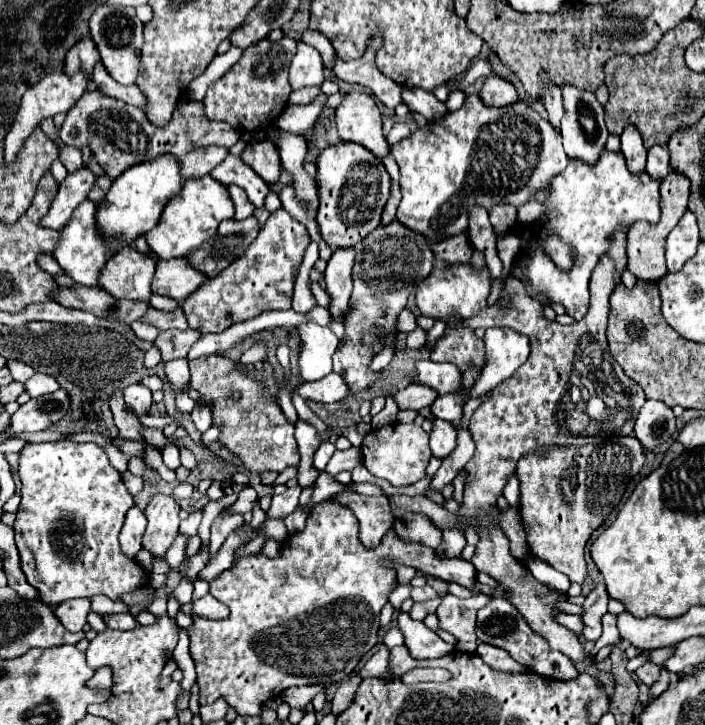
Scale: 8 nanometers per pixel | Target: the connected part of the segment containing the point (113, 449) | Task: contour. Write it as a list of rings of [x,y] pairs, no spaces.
[[[77,433],[77,435],[65,435],[63,439],[65,439],[65,441],[71,441],[71,443],[89,443],[89,441],[91,441],[91,443],[97,443],[97,445],[101,445],[101,447],[105,449],[111,465],[113,465],[119,473],[129,471],[129,459],[131,459],[131,455],[123,453],[123,451],[113,443],[111,437],[103,437],[103,435],[99,435],[99,433]]]

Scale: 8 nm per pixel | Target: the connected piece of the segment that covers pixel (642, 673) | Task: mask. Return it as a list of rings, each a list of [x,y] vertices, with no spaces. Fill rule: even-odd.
[[[645,663],[643,667],[639,667],[639,669],[635,671],[635,675],[639,677],[639,681],[643,681],[643,683],[649,687],[649,685],[653,685],[653,683],[659,679],[659,671],[661,671],[659,665],[655,665],[655,663]]]

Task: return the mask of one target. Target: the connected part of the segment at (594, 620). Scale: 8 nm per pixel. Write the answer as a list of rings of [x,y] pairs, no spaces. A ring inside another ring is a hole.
[[[599,583],[587,595],[587,601],[583,603],[583,607],[585,607],[585,613],[583,613],[583,619],[585,619],[583,637],[587,641],[597,641],[601,637],[601,615],[607,613],[607,603],[609,603],[607,589],[605,589],[603,583]]]

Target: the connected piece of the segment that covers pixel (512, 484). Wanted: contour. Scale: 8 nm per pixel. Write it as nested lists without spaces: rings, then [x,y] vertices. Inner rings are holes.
[[[515,473],[507,479],[507,485],[505,485],[505,489],[503,489],[503,495],[505,495],[505,499],[507,499],[507,503],[509,505],[519,505],[519,493],[521,493],[521,489],[519,489],[519,479],[515,477]]]

